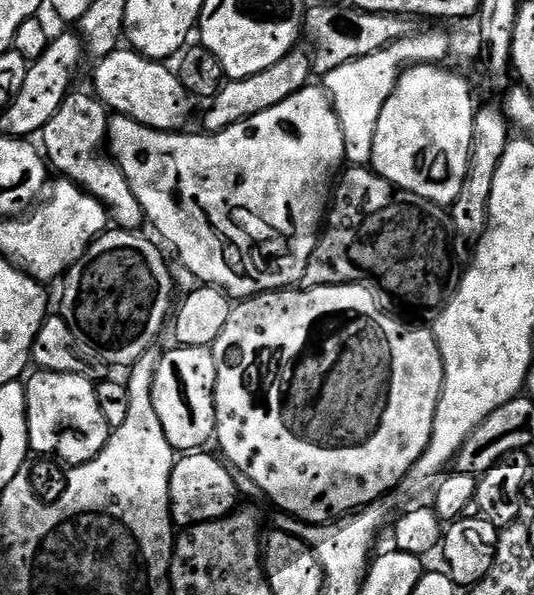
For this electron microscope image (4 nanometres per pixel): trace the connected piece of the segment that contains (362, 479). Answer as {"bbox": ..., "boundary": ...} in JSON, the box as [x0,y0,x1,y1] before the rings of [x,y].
{"bbox":[210,283,443,525],"boundary":[[[342,283],[341,285],[333,285],[332,287],[308,287],[306,289],[284,289],[281,291],[267,291],[263,295],[252,295],[250,299],[236,302],[229,313],[229,321],[225,321],[225,329],[221,329],[221,333],[217,337],[217,341],[210,344],[213,357],[217,361],[217,385],[215,386],[215,439],[223,452],[222,458],[240,476],[244,475],[251,483],[256,483],[273,502],[280,508],[280,512],[289,514],[295,519],[301,520],[302,523],[313,523],[316,525],[326,525],[336,522],[362,508],[368,507],[370,503],[376,503],[377,500],[385,495],[390,495],[395,490],[396,485],[407,476],[409,469],[413,469],[413,465],[421,457],[421,453],[425,453],[425,449],[429,445],[429,437],[433,433],[433,417],[437,413],[437,405],[441,397],[441,389],[443,388],[443,362],[441,361],[441,353],[439,346],[435,340],[434,330],[423,327],[410,327],[407,323],[402,323],[399,319],[394,319],[391,315],[386,315],[379,308],[380,300],[377,298],[376,292],[369,287],[362,287],[359,283]]]}

